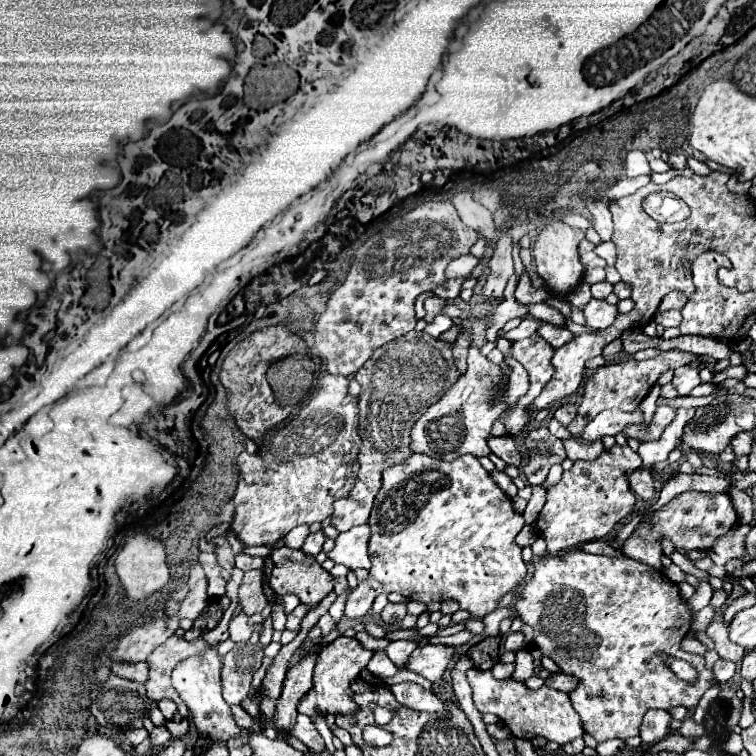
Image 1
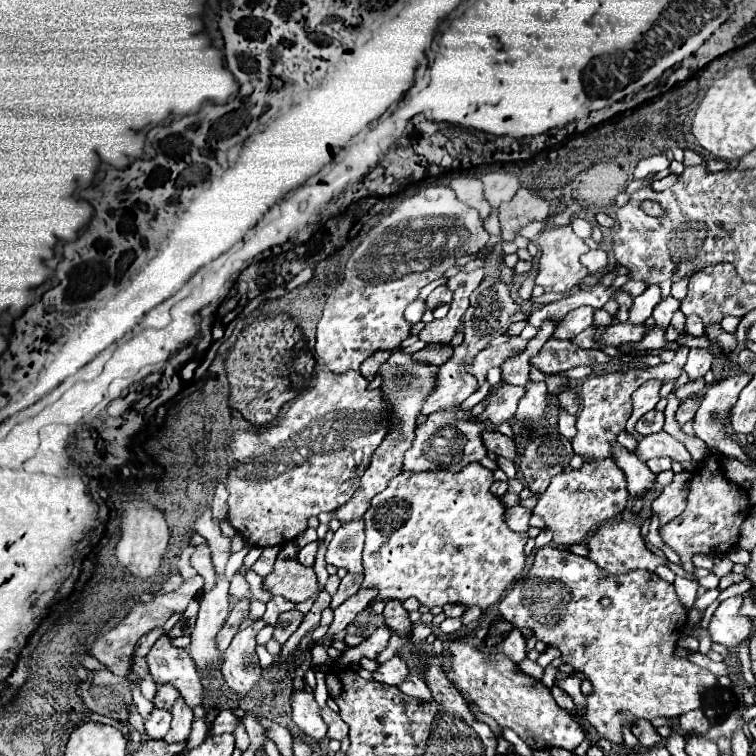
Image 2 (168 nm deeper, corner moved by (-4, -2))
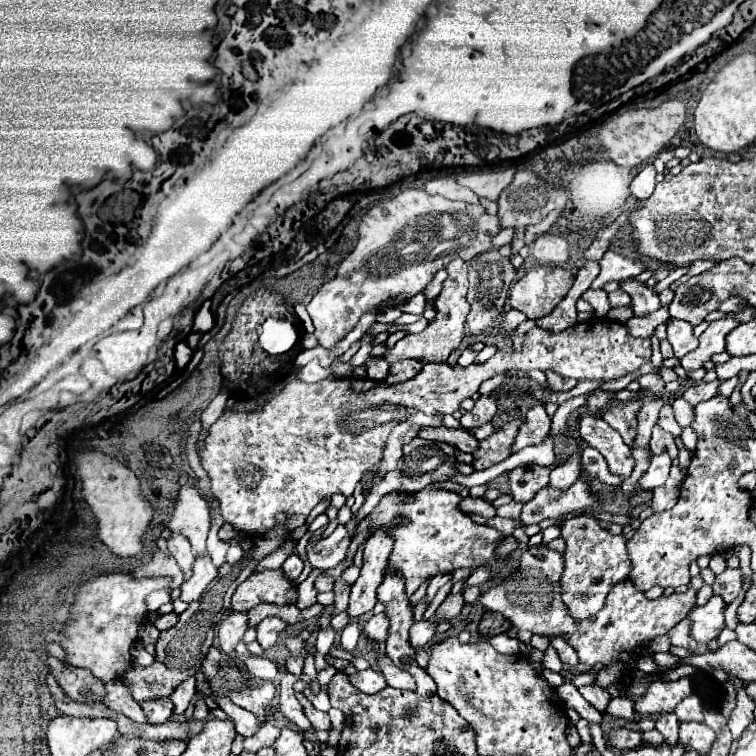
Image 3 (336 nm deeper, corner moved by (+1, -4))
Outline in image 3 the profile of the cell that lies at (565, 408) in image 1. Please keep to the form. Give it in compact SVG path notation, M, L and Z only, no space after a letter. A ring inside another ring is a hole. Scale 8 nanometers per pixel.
M546 372L546 380L548 380L550 390L570 390L570 388L574 388L574 386L578 384L576 380L558 376L558 374L554 374L554 372Z

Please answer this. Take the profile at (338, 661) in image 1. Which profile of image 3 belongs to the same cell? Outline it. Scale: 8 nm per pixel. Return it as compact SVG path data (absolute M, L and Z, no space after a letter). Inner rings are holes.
M382 612L382 614L372 616L372 618L366 622L364 632L366 632L368 640L384 642L384 640L388 638L388 626L390 626L390 620L388 620L388 616Z

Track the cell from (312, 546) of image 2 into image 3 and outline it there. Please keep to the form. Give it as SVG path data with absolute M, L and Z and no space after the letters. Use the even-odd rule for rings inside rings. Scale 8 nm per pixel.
M298 554L290 556L290 560L286 560L286 562L282 564L282 572L284 572L284 576L286 576L288 580L296 580L296 578L300 576L302 568L304 568L304 562L300 560Z

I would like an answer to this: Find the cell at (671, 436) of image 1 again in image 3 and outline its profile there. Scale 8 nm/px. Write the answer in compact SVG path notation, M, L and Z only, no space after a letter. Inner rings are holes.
M669 455L652 456L648 470L642 474L642 478L640 478L640 482L636 482L636 486L642 488L642 490L654 490L654 488L662 486L666 482L666 478L668 478L670 466L672 466L672 460L670 460Z

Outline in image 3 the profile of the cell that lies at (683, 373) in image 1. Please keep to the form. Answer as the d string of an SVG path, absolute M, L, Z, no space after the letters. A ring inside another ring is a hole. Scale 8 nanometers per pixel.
M730 312L728 316L712 322L704 334L700 336L700 344L694 352L688 352L680 364L684 366L684 370L696 370L696 368L702 368L704 362L708 362L712 358L712 354L716 352L724 352L726 350L726 336L730 330L734 330L740 322L736 320L736 312Z

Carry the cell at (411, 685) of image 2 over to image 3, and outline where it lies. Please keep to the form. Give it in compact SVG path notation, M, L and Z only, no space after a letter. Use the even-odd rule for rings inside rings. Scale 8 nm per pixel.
M380 656L376 660L380 672L384 674L386 678L386 684L392 686L392 688L400 688L400 690L414 690L414 680L408 672L400 670L388 656Z

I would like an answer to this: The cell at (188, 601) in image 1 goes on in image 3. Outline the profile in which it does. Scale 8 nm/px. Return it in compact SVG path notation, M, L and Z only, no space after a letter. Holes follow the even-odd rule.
M122 572L94 576L84 582L70 604L70 616L60 628L60 646L66 650L66 664L76 668L88 668L100 680L112 680L122 676L132 662L130 648L136 642L138 628L146 618L144 598L152 590L166 588L168 582L164 578L144 578L136 580ZM96 624L100 624L100 638L84 636L84 632L96 632Z

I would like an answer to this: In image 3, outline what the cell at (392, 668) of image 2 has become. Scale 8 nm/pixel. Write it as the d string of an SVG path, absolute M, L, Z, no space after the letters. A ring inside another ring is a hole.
M372 668L352 674L350 676L350 684L354 688L358 688L362 694L376 694L386 686L384 676L380 672L376 672L376 670L372 670Z

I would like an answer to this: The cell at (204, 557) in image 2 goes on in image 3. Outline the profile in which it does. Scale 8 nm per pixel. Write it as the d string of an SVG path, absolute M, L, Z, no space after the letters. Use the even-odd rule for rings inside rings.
M172 532L170 538L166 540L166 544L168 544L170 554L176 558L178 566L182 568L184 576L190 578L190 568L192 568L192 562L194 562L194 554L192 554L190 542L180 532Z

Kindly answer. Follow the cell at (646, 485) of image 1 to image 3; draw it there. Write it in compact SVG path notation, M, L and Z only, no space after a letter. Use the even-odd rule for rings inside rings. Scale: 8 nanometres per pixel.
M582 414L578 430L590 448L596 448L608 462L612 474L628 478L634 470L634 458L630 448L624 444L618 430L608 426L602 418L592 414Z

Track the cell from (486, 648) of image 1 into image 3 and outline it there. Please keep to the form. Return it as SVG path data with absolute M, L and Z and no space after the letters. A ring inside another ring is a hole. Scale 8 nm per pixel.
M484 612L484 616L482 616L482 620L480 620L480 634L482 636L486 636L486 638L490 638L490 636L494 636L494 634L502 634L502 632L508 632L510 630L510 622L502 616L502 614L494 614L494 612Z

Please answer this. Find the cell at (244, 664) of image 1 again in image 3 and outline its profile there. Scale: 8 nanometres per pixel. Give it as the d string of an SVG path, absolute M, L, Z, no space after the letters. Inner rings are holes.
M228 612L218 626L218 642L222 652L234 654L234 646L242 640L242 634L246 632L246 628L248 628L248 622L244 612Z

